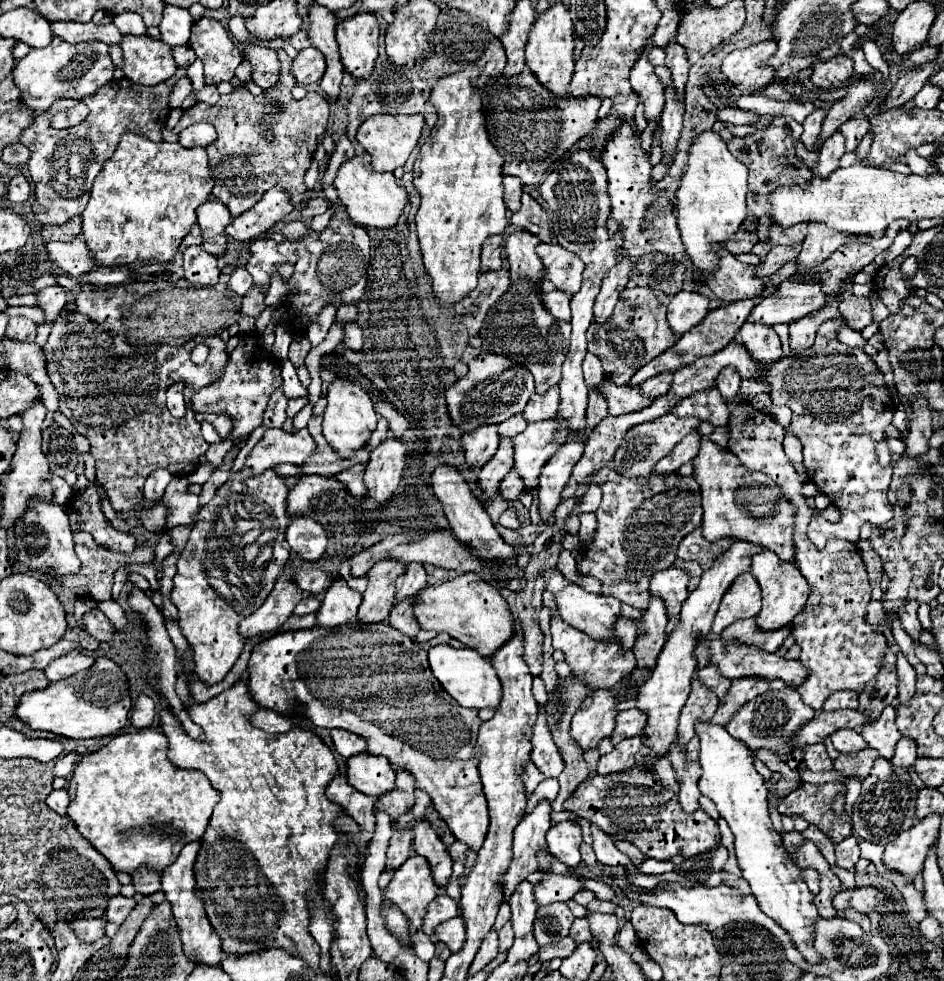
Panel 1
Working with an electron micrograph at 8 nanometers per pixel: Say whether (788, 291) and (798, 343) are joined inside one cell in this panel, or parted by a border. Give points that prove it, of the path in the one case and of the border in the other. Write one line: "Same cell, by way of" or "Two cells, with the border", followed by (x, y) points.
Two cells, with the border (789, 324), (793, 320), (798, 320), (807, 314), (811, 314), (811, 312), (822, 311), (831, 301)

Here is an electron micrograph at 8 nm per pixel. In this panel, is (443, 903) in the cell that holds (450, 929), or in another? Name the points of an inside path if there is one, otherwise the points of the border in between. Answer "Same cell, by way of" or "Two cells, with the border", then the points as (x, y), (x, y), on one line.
Two cells, with the border (434, 934), (435, 928), (439, 924), (441, 924), (441, 922), (445, 922), (445, 920), (450, 920), (451, 918), (455, 918), (455, 916), (457, 916)

